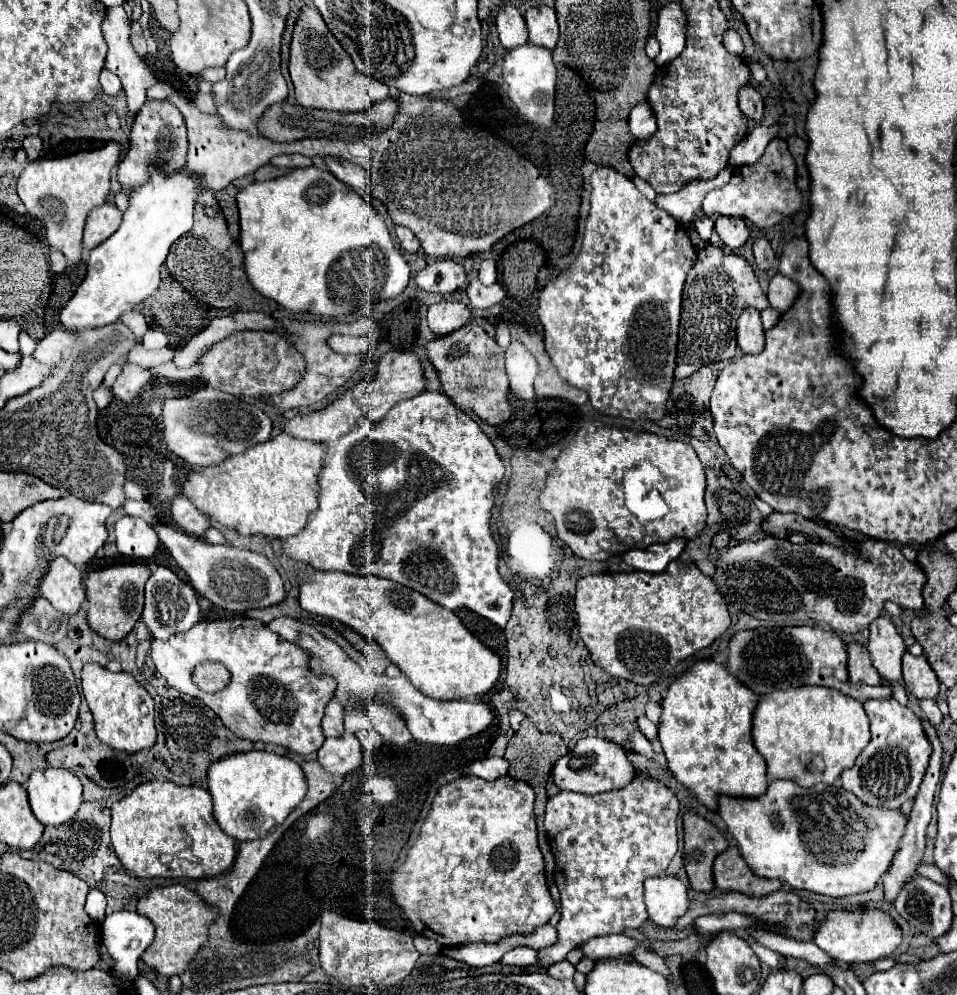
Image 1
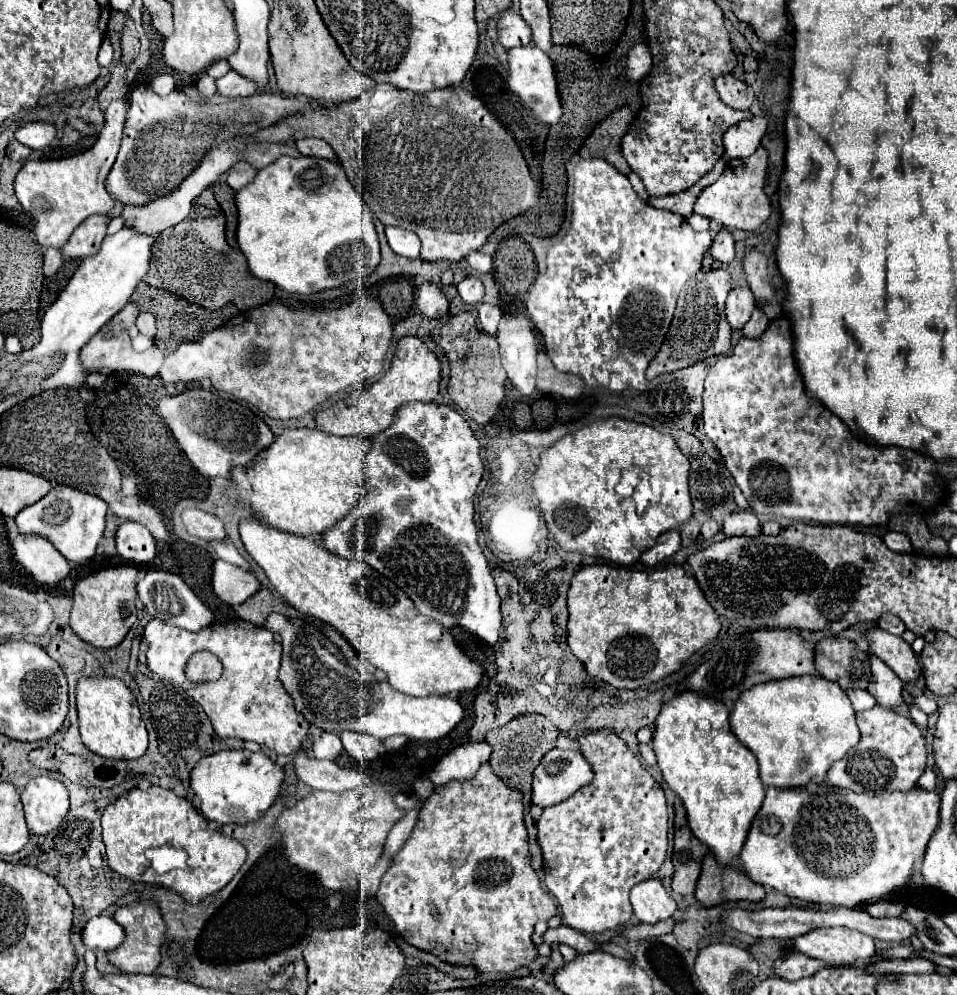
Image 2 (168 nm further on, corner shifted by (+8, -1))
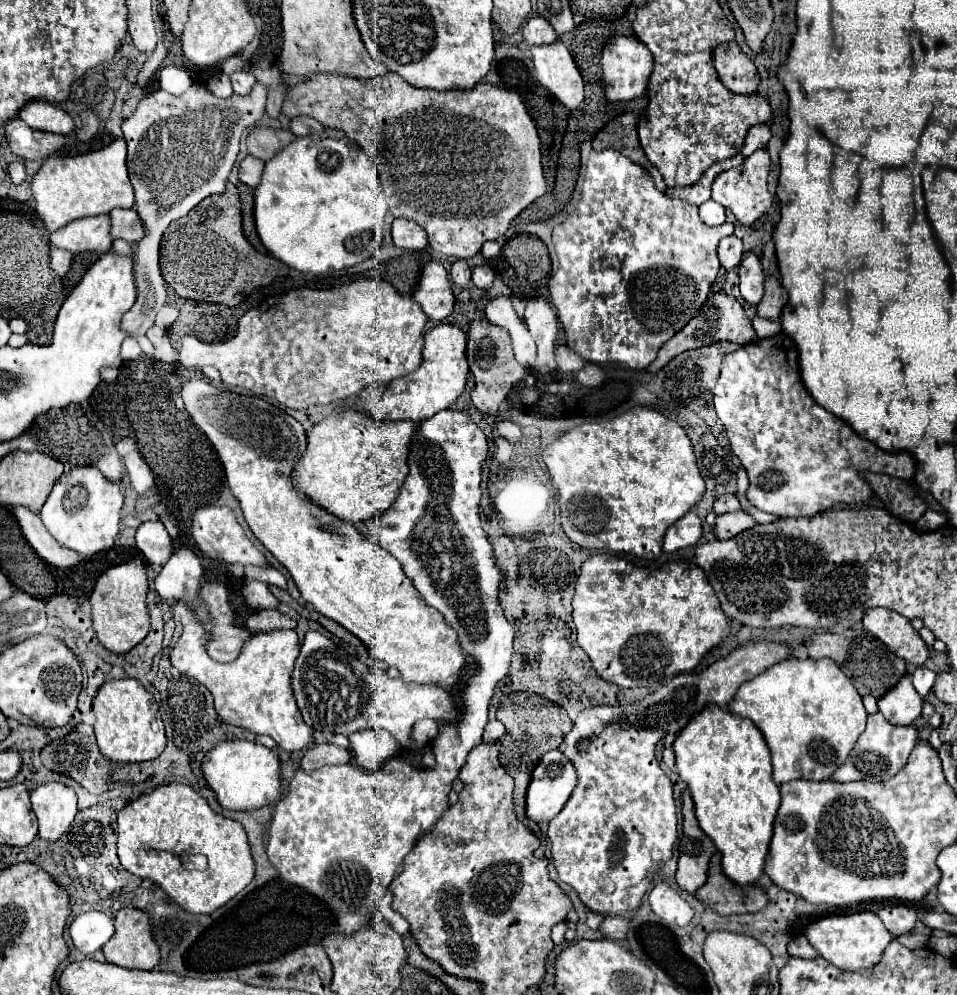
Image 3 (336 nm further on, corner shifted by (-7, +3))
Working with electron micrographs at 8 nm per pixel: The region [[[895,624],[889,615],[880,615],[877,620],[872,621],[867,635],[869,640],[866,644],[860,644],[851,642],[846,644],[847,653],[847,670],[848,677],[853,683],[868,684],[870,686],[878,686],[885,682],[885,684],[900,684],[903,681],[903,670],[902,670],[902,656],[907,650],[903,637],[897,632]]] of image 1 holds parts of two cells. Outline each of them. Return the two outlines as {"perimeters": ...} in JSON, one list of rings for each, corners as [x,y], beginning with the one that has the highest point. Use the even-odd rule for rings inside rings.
{"perimeters":[[[[880,615],[872,621],[866,643],[872,664],[885,684],[903,681],[902,656],[907,650],[903,637],[897,632],[889,615]]],[[[846,644],[848,677],[853,683],[878,686],[884,681],[872,664],[866,644]]]]}

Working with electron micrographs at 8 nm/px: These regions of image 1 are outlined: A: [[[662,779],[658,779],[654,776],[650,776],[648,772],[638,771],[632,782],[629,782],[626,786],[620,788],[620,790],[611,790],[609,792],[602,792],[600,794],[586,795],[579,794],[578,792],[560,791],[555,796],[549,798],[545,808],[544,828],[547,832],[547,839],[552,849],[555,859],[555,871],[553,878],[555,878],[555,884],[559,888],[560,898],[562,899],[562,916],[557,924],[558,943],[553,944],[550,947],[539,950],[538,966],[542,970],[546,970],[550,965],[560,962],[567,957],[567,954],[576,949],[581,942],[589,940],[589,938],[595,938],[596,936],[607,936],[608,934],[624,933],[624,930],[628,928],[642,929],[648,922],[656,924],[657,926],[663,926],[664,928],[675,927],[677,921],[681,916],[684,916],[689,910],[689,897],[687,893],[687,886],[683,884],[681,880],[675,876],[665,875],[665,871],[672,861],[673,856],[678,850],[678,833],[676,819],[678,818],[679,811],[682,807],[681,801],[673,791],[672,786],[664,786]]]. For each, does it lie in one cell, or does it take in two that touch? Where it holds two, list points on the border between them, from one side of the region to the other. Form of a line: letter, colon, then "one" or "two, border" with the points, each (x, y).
A: two, border (664, 875), (648, 877), (642, 885), (643, 901), (649, 921)

